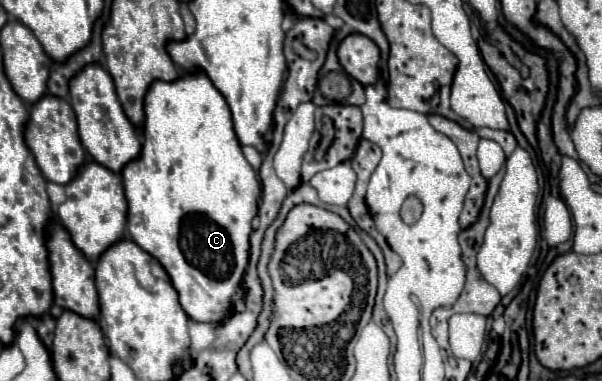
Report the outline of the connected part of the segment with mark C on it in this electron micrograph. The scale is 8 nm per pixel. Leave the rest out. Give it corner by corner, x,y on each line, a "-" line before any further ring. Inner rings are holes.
194,70
194,72
186,72
180,78
172,80
172,82
164,82
164,80
154,80
144,96
144,144
142,150
138,154
138,158
130,160
124,168
122,168
122,182
124,182
124,194
128,200
128,214
126,214
126,230
128,236
146,252
150,252
168,272
174,290
178,290
178,300
184,308
184,312
198,322
222,322
236,300
242,300
242,288
238,286
242,282
246,264
248,264
248,250
250,250
250,232
252,232
252,218
258,212
258,196
260,196
260,182
256,178
254,168
248,164
248,160
242,154
238,136
234,132
232,126
232,116
230,116
230,108
224,100
224,96
214,88
214,84
210,82
210,78
206,76
206,72
202,70

